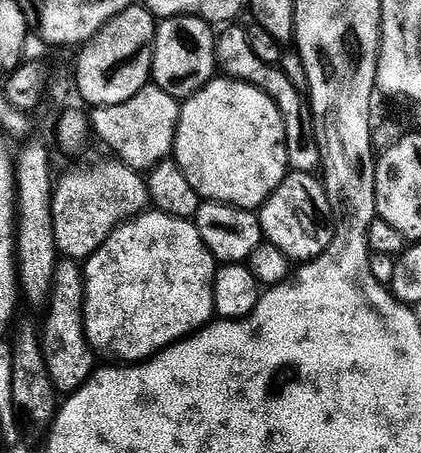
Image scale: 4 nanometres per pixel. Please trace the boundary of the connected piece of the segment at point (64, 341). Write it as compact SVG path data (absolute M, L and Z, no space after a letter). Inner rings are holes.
M58 260L53 290L47 300L48 309L45 330L43 327L39 333L46 371L58 394L72 395L82 389L95 372L95 354L85 338L85 279L82 266L76 260Z

